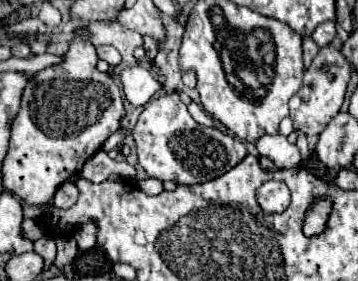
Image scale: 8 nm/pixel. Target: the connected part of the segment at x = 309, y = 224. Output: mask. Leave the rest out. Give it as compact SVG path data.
M319 197L315 199L315 203L307 209L305 221L303 221L303 235L307 237L315 237L325 233L327 227L327 219L333 211L333 201L327 197Z

